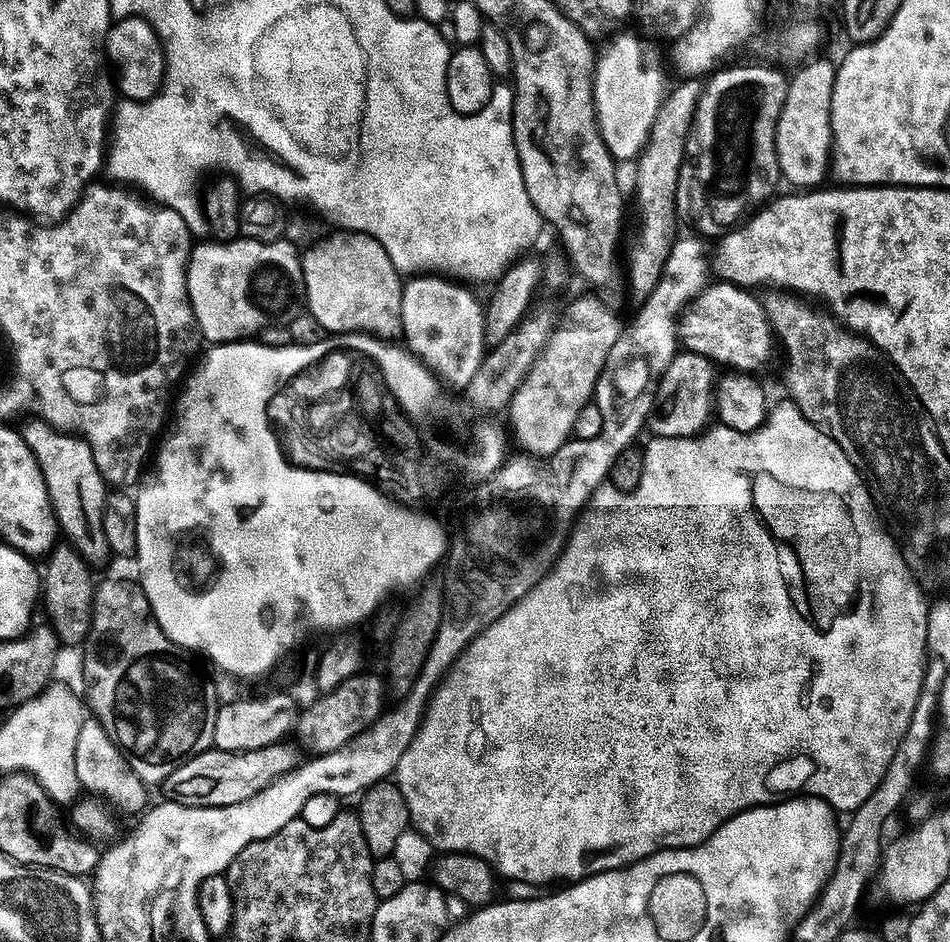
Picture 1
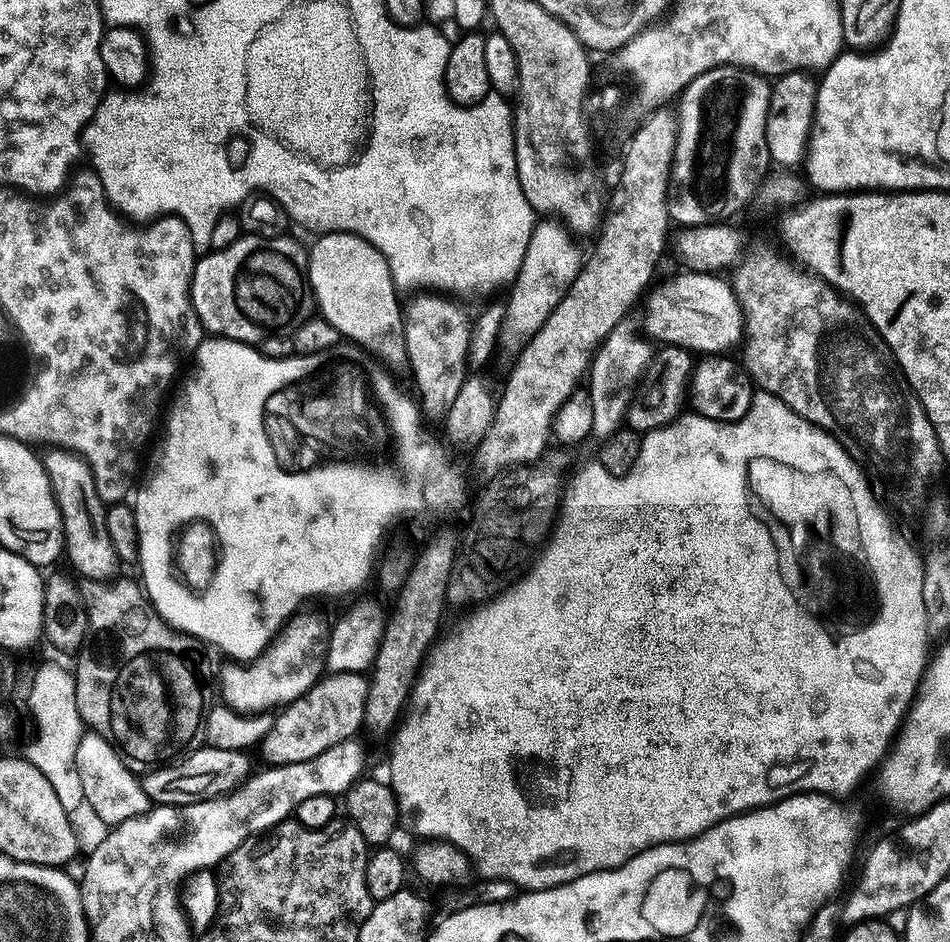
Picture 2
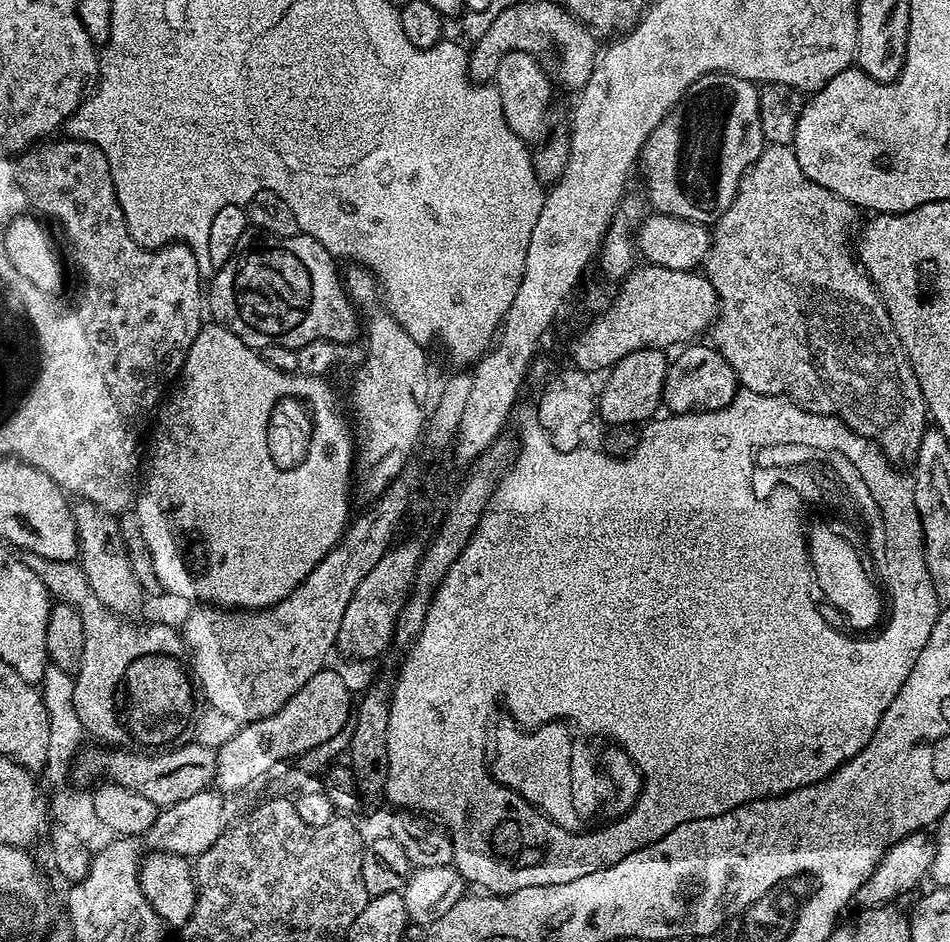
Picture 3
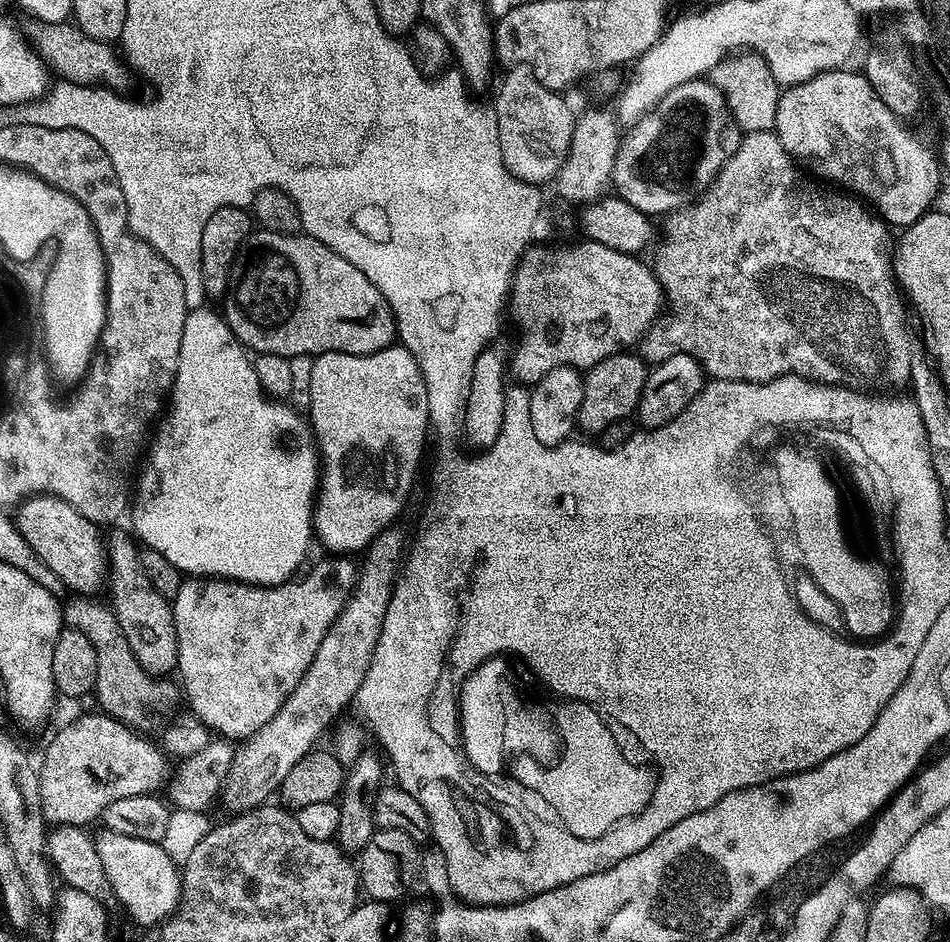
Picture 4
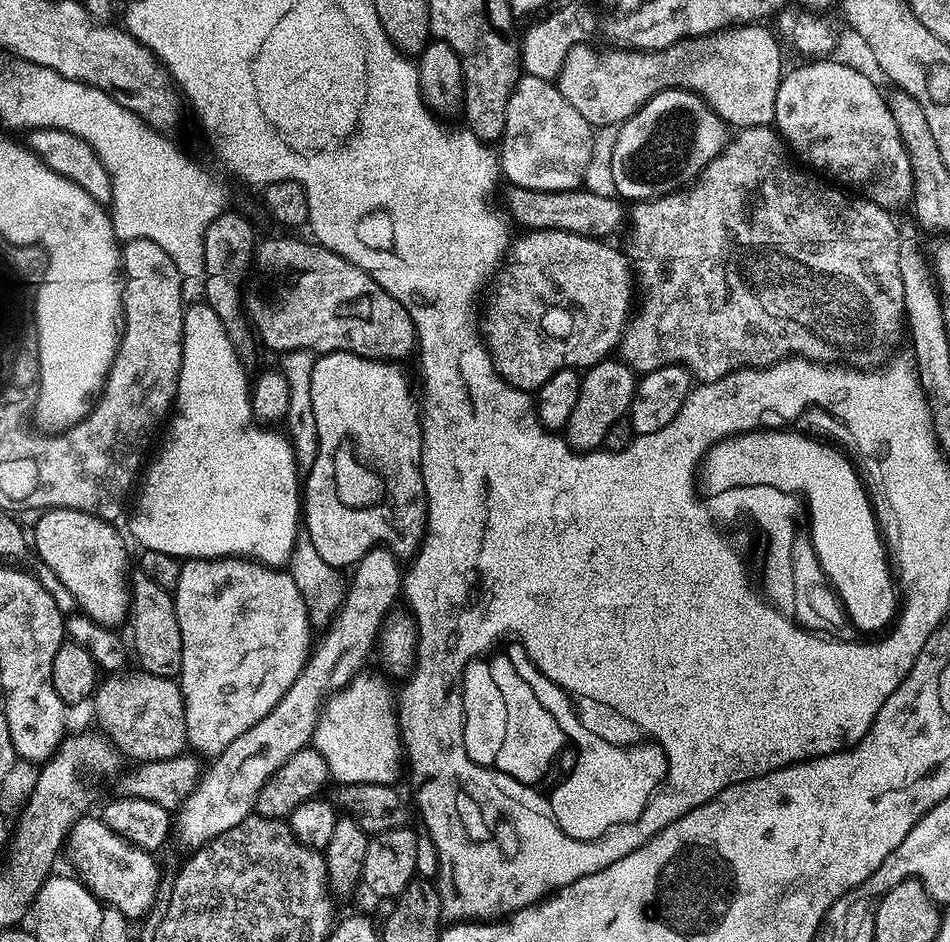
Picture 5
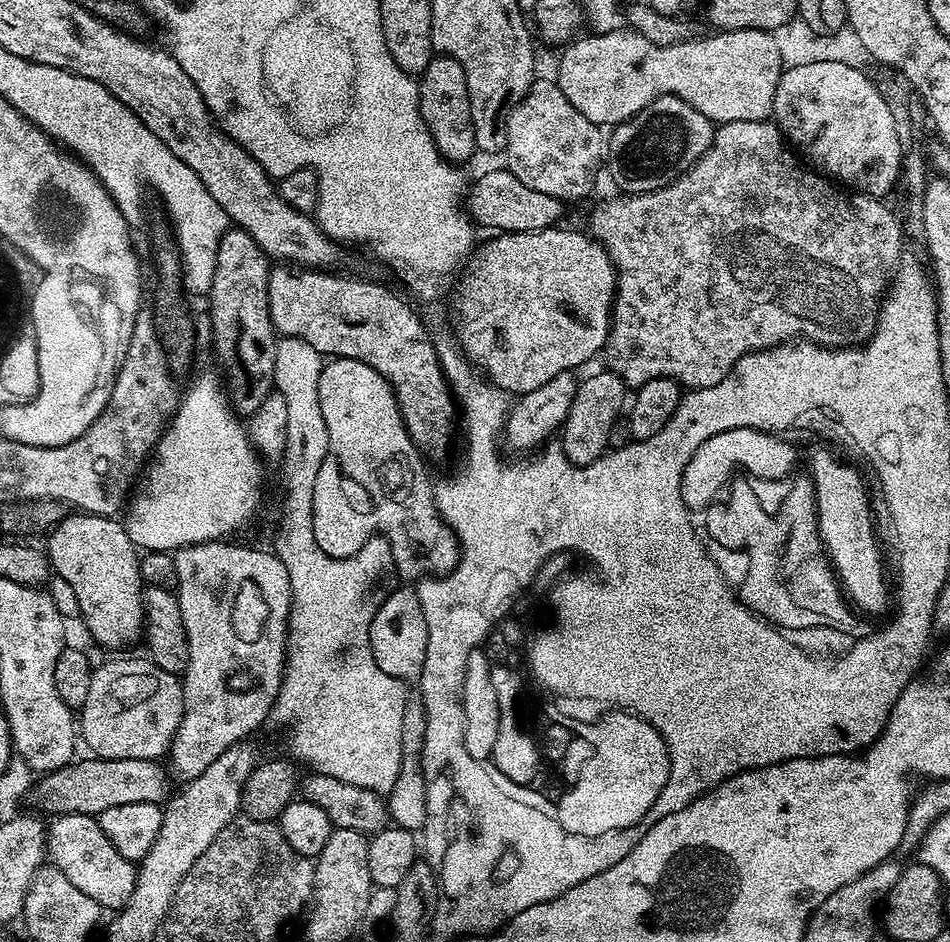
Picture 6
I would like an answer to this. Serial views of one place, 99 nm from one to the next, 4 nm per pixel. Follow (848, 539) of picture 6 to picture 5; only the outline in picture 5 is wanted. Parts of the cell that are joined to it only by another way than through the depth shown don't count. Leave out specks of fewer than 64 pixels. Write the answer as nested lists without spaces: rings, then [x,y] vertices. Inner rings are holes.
[[[798,430],[785,433],[784,448],[788,448],[788,452],[784,452],[784,464],[748,464],[748,468],[742,468],[742,474],[760,472],[760,468],[772,468],[772,472],[776,472],[776,468],[780,468],[780,472],[784,472],[786,490],[806,490],[814,514],[814,542],[820,554],[820,569],[852,624],[861,633],[876,632],[884,626],[886,628],[898,612],[898,606],[893,599],[894,593],[889,587],[886,565],[881,556],[876,516],[869,504],[869,493],[862,484],[861,475],[856,474],[853,468],[853,461],[850,458],[842,460],[835,445],[828,446],[818,441],[820,440]]]

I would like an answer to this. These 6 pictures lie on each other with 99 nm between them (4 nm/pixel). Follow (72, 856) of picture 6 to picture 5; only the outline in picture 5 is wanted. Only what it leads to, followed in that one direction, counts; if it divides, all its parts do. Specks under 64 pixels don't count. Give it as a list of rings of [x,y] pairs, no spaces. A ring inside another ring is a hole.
[[[89,814],[82,816],[72,827],[70,844],[76,850],[83,879],[89,884],[92,894],[109,905],[118,907],[132,922],[147,916],[152,908],[155,892],[158,890],[162,868],[156,865],[156,856],[145,848],[123,840],[114,830],[110,830],[103,819]]]

